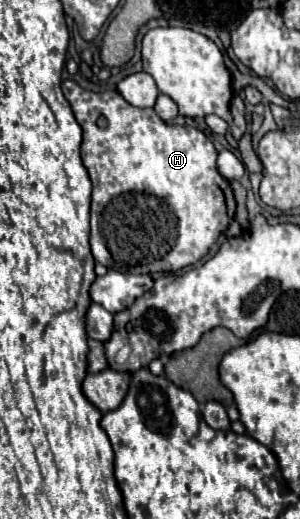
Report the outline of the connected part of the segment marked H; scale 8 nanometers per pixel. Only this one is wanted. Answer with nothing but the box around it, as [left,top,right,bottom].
[62,81,234,275]

